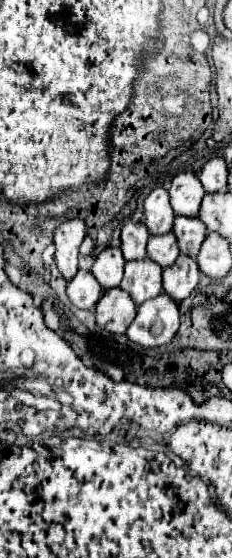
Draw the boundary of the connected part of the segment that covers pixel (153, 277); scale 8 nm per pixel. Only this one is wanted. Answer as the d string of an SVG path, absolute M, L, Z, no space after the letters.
M150 258L130 260L126 262L126 272L120 286L132 296L136 306L140 306L162 292L162 268Z

